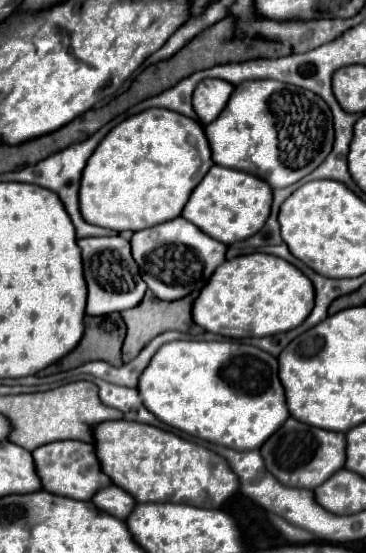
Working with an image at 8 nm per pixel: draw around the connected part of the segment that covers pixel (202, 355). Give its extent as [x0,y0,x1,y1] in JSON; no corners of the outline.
[138,341,290,451]

